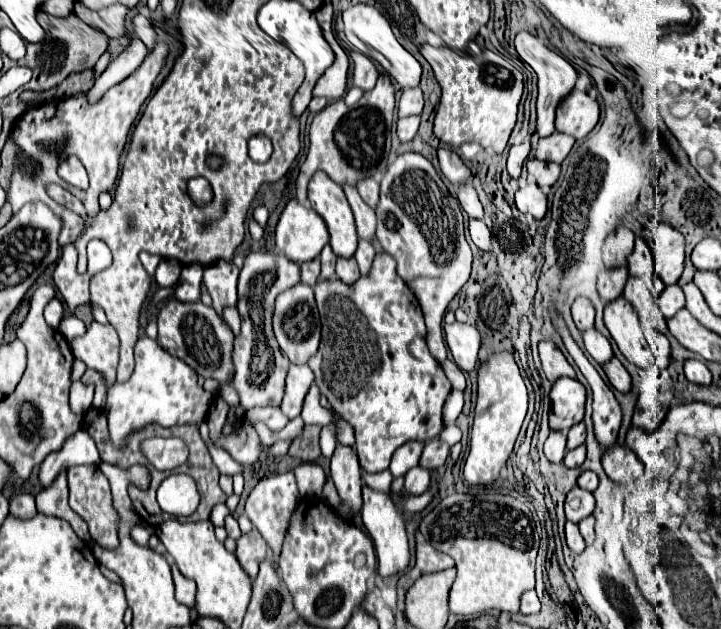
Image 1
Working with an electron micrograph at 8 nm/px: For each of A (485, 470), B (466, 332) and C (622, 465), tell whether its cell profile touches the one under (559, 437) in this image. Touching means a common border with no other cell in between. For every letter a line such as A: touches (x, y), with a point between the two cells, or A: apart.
A: apart
B: apart
C: apart

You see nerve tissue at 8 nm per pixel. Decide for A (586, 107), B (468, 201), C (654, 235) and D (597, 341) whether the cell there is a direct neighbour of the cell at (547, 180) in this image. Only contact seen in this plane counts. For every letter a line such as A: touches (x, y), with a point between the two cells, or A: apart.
A: apart
B: apart
C: apart
D: apart

